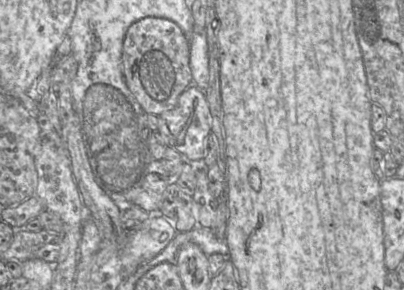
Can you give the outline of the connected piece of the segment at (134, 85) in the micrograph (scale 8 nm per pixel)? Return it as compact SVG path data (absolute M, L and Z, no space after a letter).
M146 17L133 23L126 33L122 54L127 86L147 114L159 116L172 109L179 96L193 84L190 40L169 19Z

